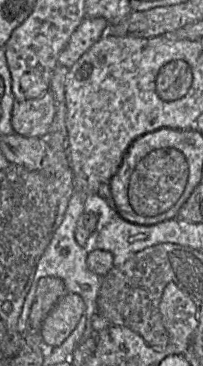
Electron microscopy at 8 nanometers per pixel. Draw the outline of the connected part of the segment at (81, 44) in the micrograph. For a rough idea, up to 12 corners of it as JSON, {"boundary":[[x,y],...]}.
{"boundary":[[85,17],[58,57],[69,68],[103,35],[108,22]]}

